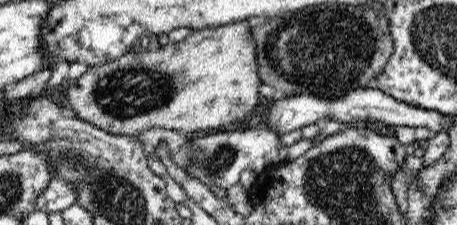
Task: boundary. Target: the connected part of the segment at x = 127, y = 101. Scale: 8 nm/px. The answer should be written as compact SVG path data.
M251 20L237 21L227 25L193 29L190 30L189 35L183 41L176 43L169 42L167 45L161 46L156 50L143 48L135 50L133 47L129 49L125 55L121 55L121 57L117 57L117 59L113 59L113 61L88 67L85 73L69 85L66 93L67 101L69 101L71 109L73 109L80 120L96 125L98 128L113 135L137 136L141 131L151 129L151 127L162 127L163 129L186 132L191 135L199 134L201 130L210 130L212 132L229 129L230 124L244 120L254 111L257 105L264 103L262 101L263 96L259 93L258 88L262 81L260 77L258 77L257 56L254 48L254 39L250 32L250 21Z

